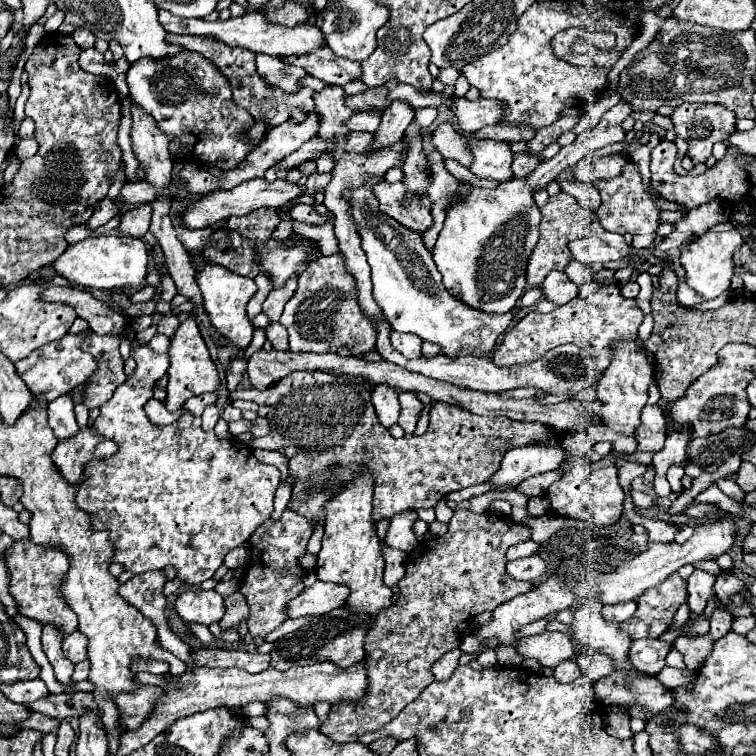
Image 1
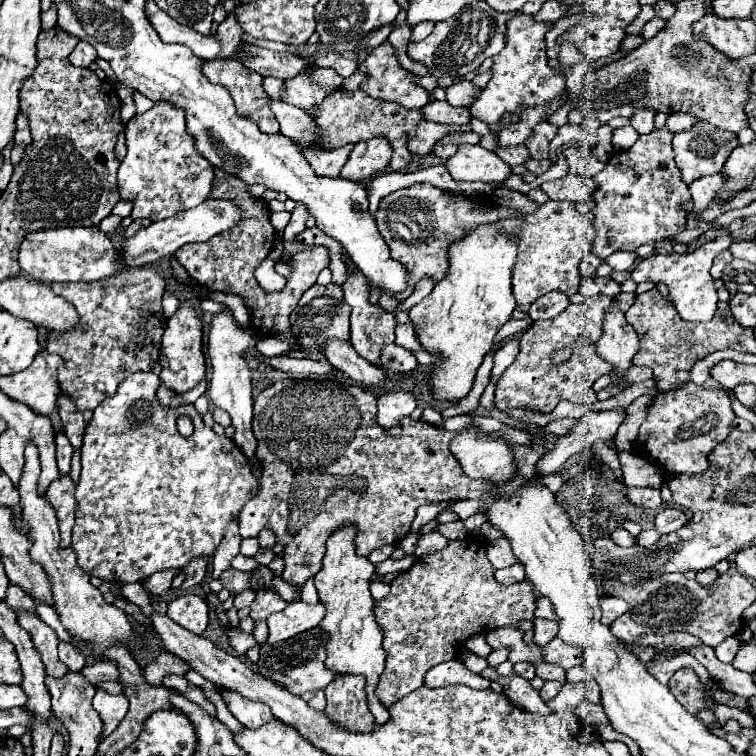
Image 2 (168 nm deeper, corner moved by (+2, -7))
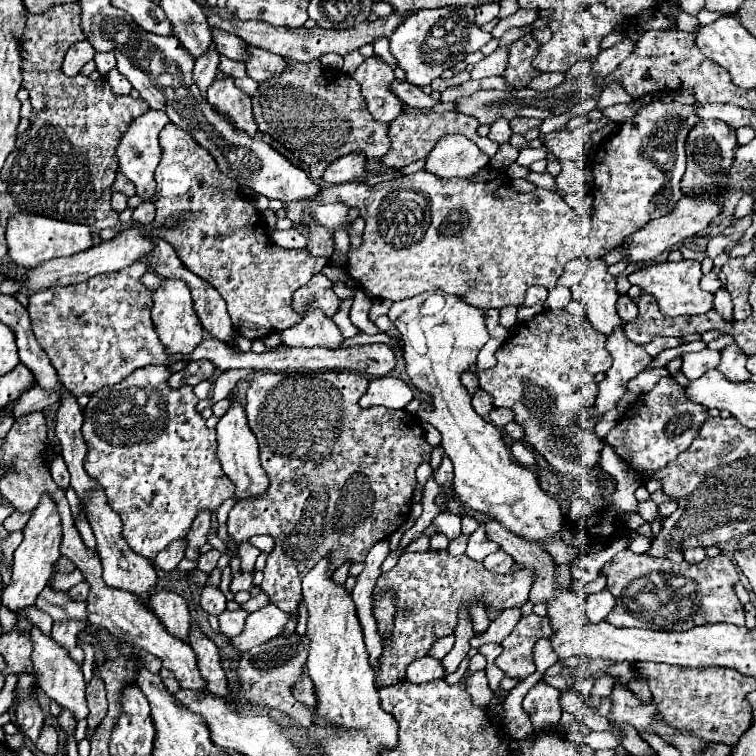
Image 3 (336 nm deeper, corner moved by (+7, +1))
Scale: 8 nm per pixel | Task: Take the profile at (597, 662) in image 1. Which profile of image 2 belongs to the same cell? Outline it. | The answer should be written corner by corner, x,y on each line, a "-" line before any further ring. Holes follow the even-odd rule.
576,665
576,667
568,669
568,673
566,673
568,683
586,683
588,679
590,679
590,675
588,675
588,671
584,671
582,665

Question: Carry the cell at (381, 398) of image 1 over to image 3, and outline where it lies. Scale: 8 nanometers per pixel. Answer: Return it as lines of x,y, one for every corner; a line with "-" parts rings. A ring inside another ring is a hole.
309,309
303,315
303,321
289,331
281,333
287,347
327,347
337,349
343,341
339,327
317,309

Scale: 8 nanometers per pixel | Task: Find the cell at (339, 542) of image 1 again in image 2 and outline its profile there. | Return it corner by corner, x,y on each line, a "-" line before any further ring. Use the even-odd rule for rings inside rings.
346,523
338,527
326,541
326,555
322,559
322,569
314,577
314,585
318,589
318,597
322,603
326,603
326,617
322,619
320,627
330,635
330,641
326,645
328,659
326,667
330,667
336,673
354,673
364,675
368,679
368,695
370,695
370,711
376,717
376,723
386,723
390,719
388,711
384,709
378,699
374,699
374,687
378,683
378,677
384,669
386,651
382,649
382,627
378,625
374,617
374,597
370,593
370,581
376,575
376,567
368,561
368,557
360,557
356,553
356,535
358,527
356,523

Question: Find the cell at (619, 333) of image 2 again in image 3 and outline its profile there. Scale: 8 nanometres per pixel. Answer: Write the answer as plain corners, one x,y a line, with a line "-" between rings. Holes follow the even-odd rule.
589,259
587,273
581,281
585,287
581,295
581,303
587,309
587,317
591,325
603,333
609,335
613,327
621,325
623,321
617,315
615,303
617,303
617,291
615,291
615,277
609,275
607,265
603,259

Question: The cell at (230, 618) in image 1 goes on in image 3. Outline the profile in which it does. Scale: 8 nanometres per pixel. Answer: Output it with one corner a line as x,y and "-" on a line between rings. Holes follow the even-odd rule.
231,559
231,571
233,571
233,581
231,581
231,591
237,593
237,591
251,591
253,587
253,575
255,571
249,571
249,573
241,573
239,569
239,559

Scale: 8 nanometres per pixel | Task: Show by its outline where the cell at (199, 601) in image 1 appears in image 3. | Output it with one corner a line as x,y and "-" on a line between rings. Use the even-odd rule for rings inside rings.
159,591
153,597
149,597
149,609
157,615
157,619
161,621
169,635
183,641
187,639
191,615
181,595
173,591

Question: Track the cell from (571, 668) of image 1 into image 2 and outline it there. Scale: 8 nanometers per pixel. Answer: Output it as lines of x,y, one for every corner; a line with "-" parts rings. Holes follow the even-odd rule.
546,681
546,683
544,683
544,687
540,689
540,697
542,697
544,701
552,699
554,695
558,695
558,693
560,693
562,685
564,685
562,681

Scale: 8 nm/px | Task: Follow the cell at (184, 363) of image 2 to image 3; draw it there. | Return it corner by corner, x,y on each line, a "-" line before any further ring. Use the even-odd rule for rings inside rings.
163,279
161,285
153,291
153,309
151,309
151,319
155,323
157,335
165,349
171,353
191,353
203,339
203,327
197,319
197,313
193,309
191,293
187,283
177,281
177,279

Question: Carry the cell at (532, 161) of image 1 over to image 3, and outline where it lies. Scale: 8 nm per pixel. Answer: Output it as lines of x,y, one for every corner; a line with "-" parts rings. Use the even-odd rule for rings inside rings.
499,119
491,125
491,131
487,135
491,141
495,143
507,143
509,137
511,137
511,127
509,127
509,121
507,119

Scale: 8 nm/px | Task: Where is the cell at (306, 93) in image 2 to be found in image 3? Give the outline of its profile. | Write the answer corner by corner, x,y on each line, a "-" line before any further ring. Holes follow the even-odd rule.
247,45
247,53
249,57
245,59
245,67
247,67
245,71
247,71
247,77
255,81
265,81
273,75
281,75
281,71
285,69
285,59
265,49

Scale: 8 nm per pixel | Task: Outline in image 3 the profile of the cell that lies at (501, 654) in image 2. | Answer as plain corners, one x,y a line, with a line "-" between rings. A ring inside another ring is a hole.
477,653
476,655
474,655
472,658
470,658
469,667
464,676
461,678
460,682
465,683
466,678
469,674
472,674
478,670
485,670
486,664
486,659
481,653

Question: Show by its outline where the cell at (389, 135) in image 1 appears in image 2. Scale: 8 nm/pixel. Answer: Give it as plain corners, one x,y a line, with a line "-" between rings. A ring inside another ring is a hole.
374,137
362,141
350,153
350,159
340,171
340,177
352,181
366,181
390,163
392,147
384,137

